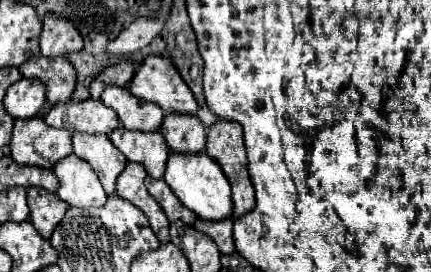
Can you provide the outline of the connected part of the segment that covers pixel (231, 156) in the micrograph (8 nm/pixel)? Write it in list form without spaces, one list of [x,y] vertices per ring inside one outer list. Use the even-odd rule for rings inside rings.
[[[217,120],[207,134],[207,156],[211,156],[227,176],[233,190],[233,216],[239,218],[255,208],[255,190],[247,172],[243,130],[237,122]]]

